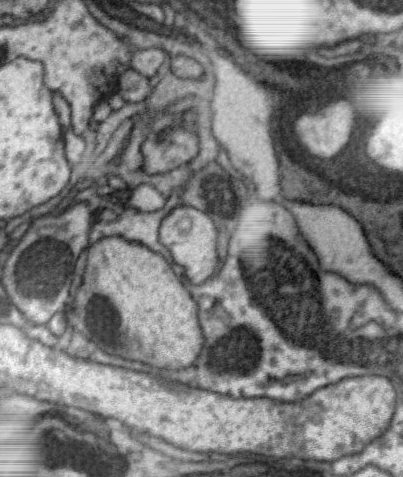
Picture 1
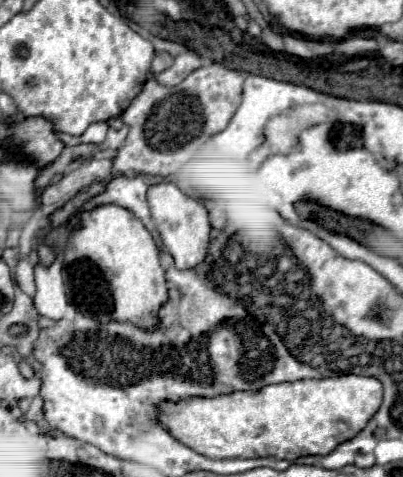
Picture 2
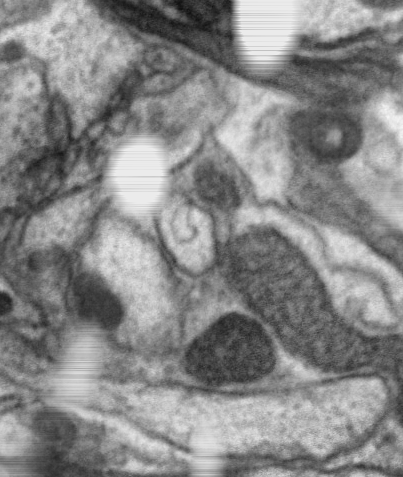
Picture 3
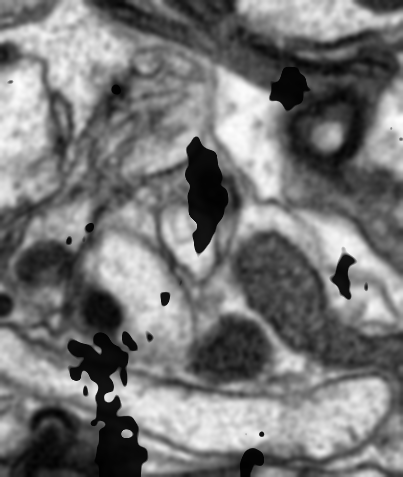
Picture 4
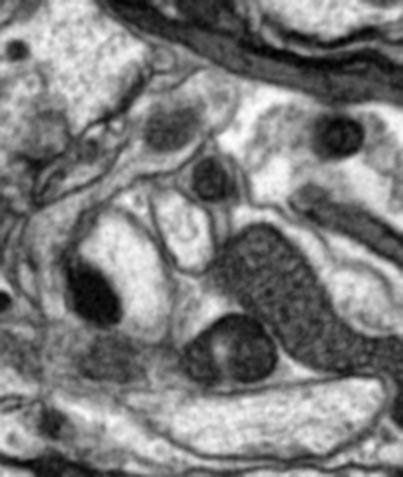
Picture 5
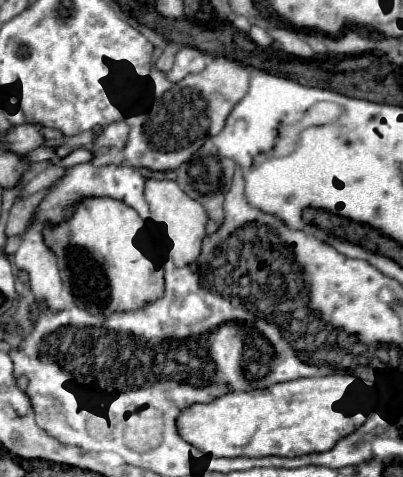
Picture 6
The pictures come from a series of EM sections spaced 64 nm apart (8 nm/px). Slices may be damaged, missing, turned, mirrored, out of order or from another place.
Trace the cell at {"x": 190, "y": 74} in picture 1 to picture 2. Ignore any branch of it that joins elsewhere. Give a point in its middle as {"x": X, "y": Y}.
{"x": 163, "y": 61}

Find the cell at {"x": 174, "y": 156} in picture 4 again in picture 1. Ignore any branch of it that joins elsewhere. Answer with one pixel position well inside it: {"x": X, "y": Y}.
{"x": 172, "y": 150}

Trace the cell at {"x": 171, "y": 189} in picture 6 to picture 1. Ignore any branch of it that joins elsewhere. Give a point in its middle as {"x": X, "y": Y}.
{"x": 190, "y": 235}

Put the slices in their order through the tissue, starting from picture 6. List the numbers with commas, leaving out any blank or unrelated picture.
6, 2, 5, 3, 4, 1

